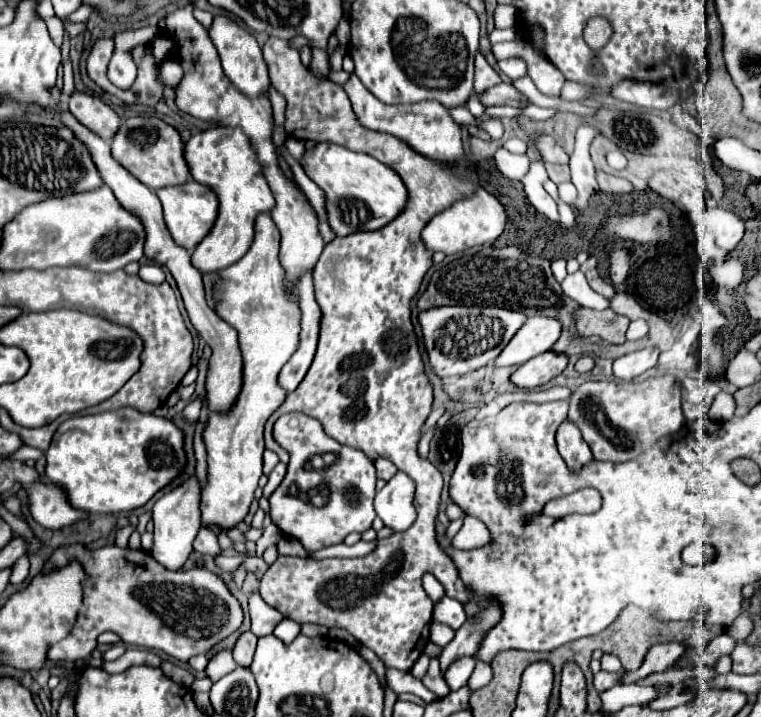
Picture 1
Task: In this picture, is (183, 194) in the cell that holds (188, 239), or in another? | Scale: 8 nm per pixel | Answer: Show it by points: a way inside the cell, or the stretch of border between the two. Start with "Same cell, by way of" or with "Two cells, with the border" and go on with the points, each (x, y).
Same cell, by way of (186, 217)

